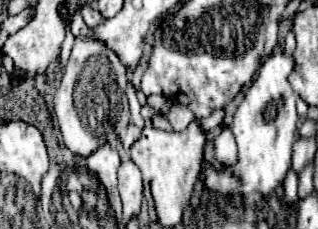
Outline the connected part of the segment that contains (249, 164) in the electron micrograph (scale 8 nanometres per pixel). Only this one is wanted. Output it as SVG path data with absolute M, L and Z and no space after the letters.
M284 51L272 53L262 63L252 87L248 89L244 101L236 109L234 121L230 125L230 129L236 137L236 143L238 143L238 163L234 167L226 167L222 173L216 173L214 167L206 167L206 163L202 163L202 169L204 169L204 175L206 175L206 179L204 179L206 189L214 189L220 195L230 197L234 205L242 205L246 201L248 205L256 207L264 199L264 195L268 195L268 193L272 193L274 189L280 187L282 179L286 177L286 173L290 169L292 143L296 141L296 123L298 123L298 113L296 113L298 95L294 93L294 89L290 89L290 83L288 83L288 77L290 77L292 69L294 69L294 57L286 55Z

